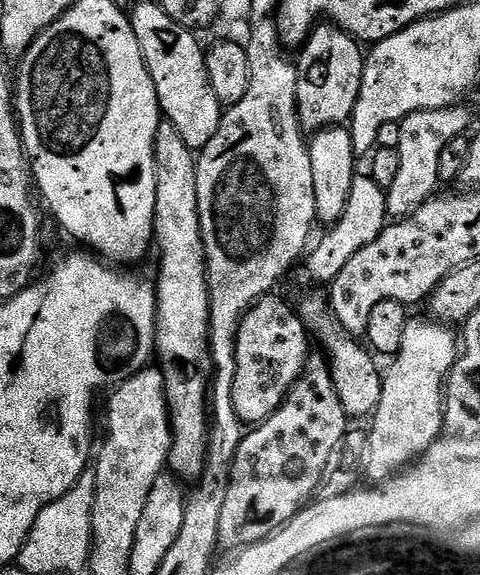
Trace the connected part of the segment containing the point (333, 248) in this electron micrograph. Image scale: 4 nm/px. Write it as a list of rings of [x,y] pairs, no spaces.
[[[356,175],[352,179],[352,191],[348,195],[344,215],[339,221],[335,221],[329,226],[330,237],[320,238],[318,246],[316,246],[316,241],[305,258],[307,275],[314,281],[323,281],[323,283],[334,281],[336,275],[340,275],[340,271],[344,271],[344,263],[348,263],[348,259],[352,259],[352,255],[356,255],[356,251],[368,247],[368,243],[375,241],[387,224],[386,190],[381,189],[368,175]]]

